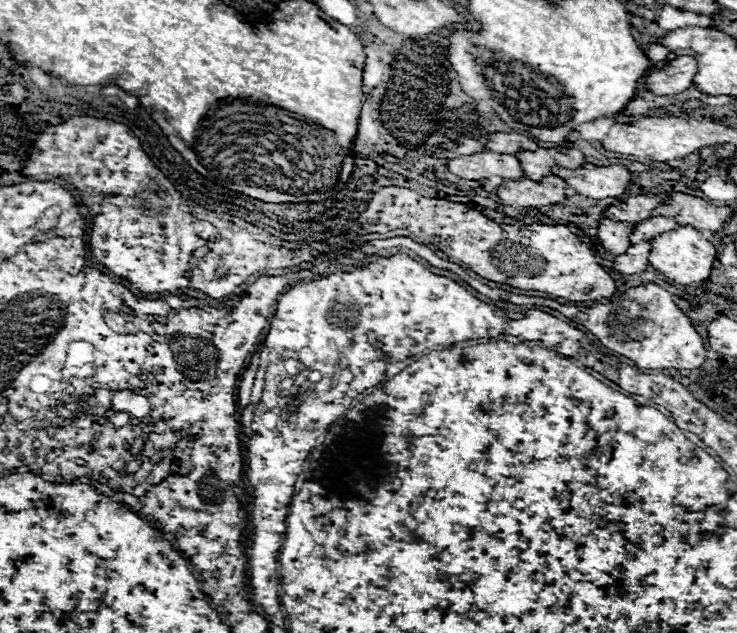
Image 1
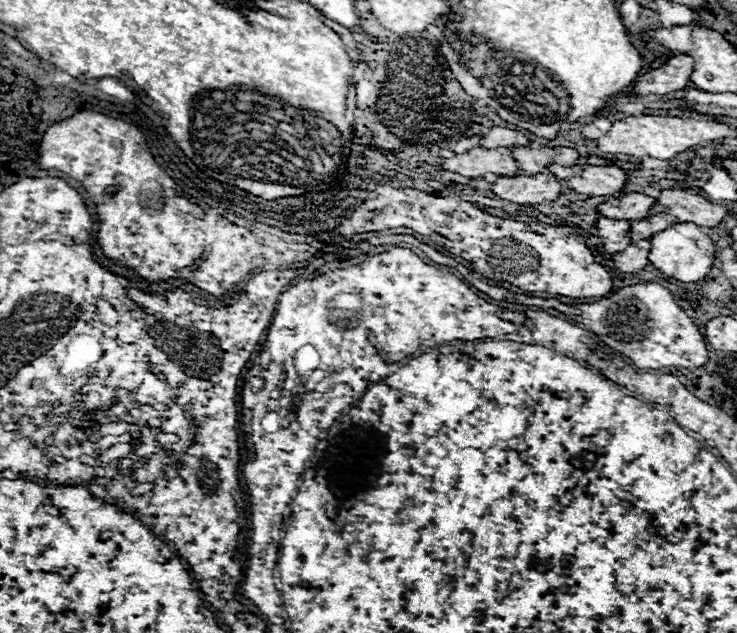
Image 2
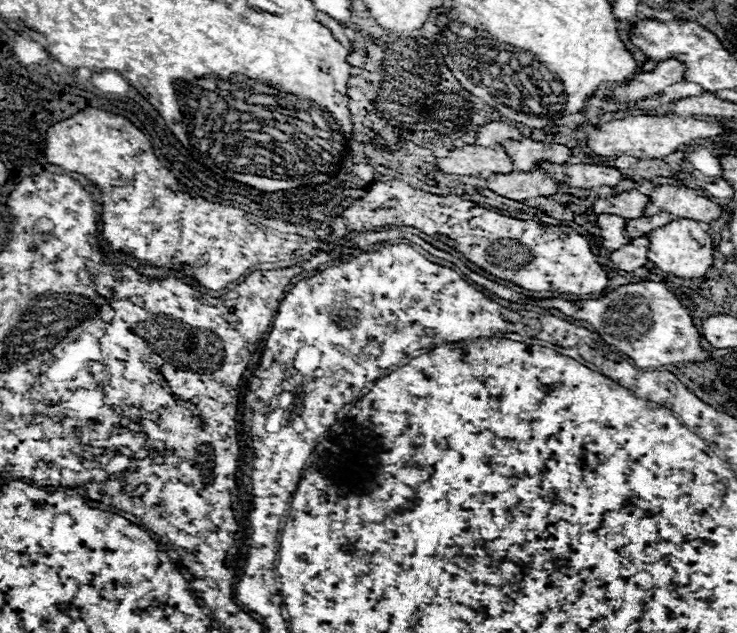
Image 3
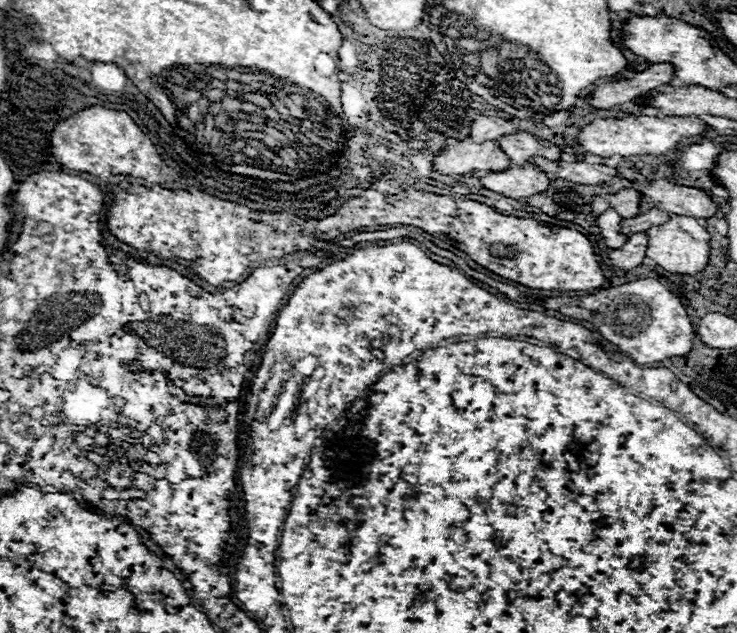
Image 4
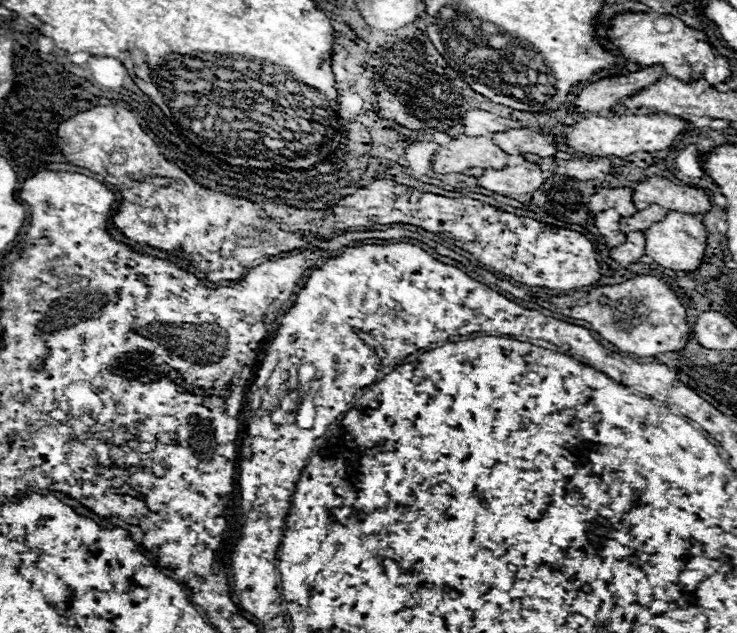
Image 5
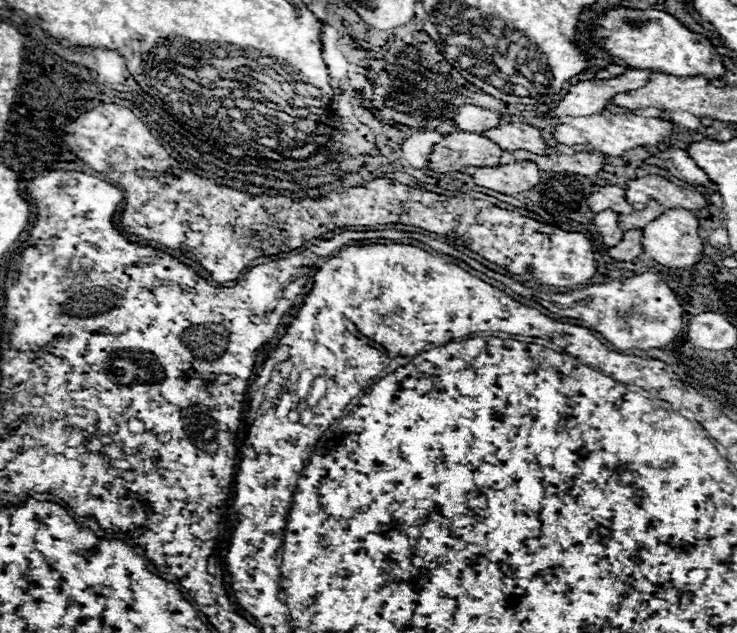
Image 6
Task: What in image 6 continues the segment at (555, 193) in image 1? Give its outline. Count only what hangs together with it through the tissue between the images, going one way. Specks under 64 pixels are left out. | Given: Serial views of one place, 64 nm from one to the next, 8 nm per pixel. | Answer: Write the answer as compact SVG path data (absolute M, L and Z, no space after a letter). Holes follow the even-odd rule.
M514 162L496 168L478 168L474 174L478 186L512 196L514 192L532 190L540 182L540 170L534 162Z

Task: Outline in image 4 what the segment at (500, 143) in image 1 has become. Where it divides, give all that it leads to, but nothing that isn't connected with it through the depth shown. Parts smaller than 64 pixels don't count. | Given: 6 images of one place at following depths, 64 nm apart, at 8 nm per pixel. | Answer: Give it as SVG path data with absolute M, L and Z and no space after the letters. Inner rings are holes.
M478 116L470 126L470 138L474 142L488 142L504 134L516 134L516 132L518 130L508 120L492 118L492 116Z

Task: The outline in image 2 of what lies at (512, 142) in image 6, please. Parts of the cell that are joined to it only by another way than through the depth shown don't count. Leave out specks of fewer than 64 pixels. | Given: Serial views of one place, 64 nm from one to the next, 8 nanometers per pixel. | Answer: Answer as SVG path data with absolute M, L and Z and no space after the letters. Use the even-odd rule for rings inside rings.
M524 146L524 148L510 148L514 160L518 162L518 168L524 176L534 176L540 172L548 172L546 168L550 164L562 164L562 166L574 166L580 160L580 154L574 148L556 146L556 148L544 148L544 146Z

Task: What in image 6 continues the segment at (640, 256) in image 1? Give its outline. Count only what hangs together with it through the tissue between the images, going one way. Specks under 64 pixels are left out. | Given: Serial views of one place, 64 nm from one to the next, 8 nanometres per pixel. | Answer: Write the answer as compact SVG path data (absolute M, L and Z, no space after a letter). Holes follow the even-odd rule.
M628 230L618 246L612 246L608 254L618 262L630 262L642 254L642 230Z

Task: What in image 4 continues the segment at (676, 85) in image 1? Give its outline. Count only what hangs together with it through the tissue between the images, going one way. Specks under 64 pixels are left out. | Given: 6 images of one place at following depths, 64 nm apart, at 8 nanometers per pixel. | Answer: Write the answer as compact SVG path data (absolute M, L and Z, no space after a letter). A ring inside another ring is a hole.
M652 64L644 72L634 72L632 78L620 78L596 88L590 98L594 108L614 108L624 102L636 102L648 92L672 82L676 70L672 64Z

